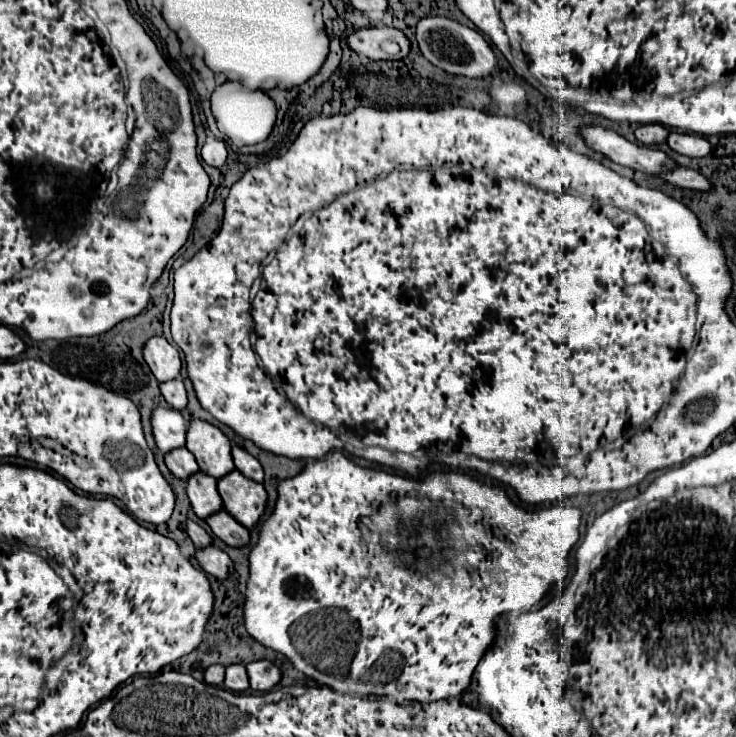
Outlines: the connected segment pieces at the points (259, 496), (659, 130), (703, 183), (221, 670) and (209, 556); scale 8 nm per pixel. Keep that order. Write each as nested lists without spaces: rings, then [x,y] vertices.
[[[239,471],[219,479],[217,489],[225,503],[225,511],[231,513],[247,529],[255,529],[267,509],[267,491],[261,483],[243,477]]]
[[[647,123],[647,125],[639,125],[635,129],[635,137],[643,145],[659,145],[659,143],[665,143],[667,141],[669,131],[665,127],[661,127],[661,125]]]
[[[681,167],[681,169],[675,169],[671,173],[665,173],[663,179],[673,183],[673,185],[677,185],[677,187],[695,189],[695,191],[711,191],[713,189],[711,181],[703,173],[699,173],[695,169],[687,169],[687,167]]]
[[[211,665],[207,671],[205,671],[205,683],[209,685],[223,685],[223,679],[225,677],[225,665]]]
[[[215,545],[197,551],[195,557],[197,557],[201,569],[203,569],[207,575],[213,575],[213,577],[217,577],[217,579],[227,579],[227,577],[229,577],[229,571],[231,571],[231,567],[233,567],[233,561],[229,559],[229,555],[227,555],[225,551],[217,549]]]

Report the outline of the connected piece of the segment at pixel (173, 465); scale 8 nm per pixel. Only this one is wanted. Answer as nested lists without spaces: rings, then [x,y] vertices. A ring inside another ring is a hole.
[[[185,447],[167,453],[165,463],[171,469],[171,473],[179,479],[189,479],[193,473],[199,473],[197,461],[193,461],[193,455]]]

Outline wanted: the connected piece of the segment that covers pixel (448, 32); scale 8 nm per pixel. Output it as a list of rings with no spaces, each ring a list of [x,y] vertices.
[[[425,17],[417,25],[417,43],[421,53],[439,69],[465,75],[465,77],[491,77],[497,71],[497,51],[489,47],[489,41],[475,29],[465,27],[453,19],[445,17]]]

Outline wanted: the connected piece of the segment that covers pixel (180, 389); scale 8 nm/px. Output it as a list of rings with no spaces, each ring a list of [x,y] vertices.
[[[173,379],[173,381],[163,383],[163,385],[161,385],[161,393],[163,393],[165,401],[167,401],[173,409],[181,411],[181,409],[187,407],[187,391],[185,391],[181,379]]]

